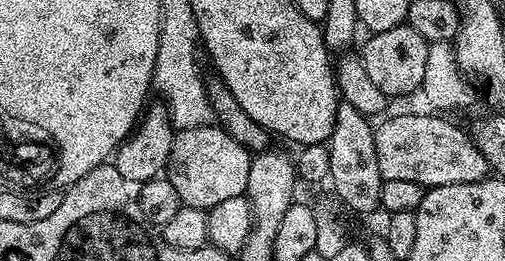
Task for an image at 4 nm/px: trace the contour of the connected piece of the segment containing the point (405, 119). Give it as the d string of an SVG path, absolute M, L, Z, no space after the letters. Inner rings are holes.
M407 112L404 116L388 115L388 120L375 128L377 166L383 179L417 182L425 190L488 179L485 154L477 150L472 133L458 128L451 121L454 119L446 115L427 115L431 116L418 116L415 112Z

